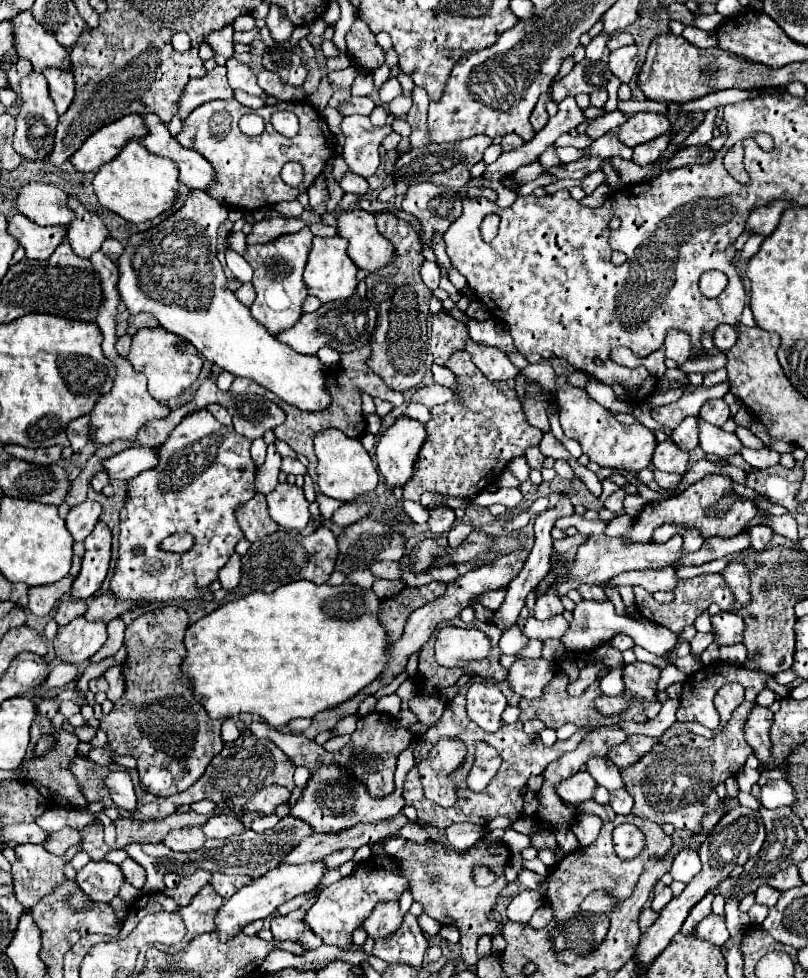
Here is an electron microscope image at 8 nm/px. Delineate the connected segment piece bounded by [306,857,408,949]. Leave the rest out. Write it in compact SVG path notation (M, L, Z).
M370 857L368 861L360 863L352 875L342 877L338 883L322 889L316 903L306 915L306 923L316 935L322 937L326 945L336 945L344 949L352 945L352 931L364 923L378 901L398 901L402 891L406 889L408 881L402 877L392 857Z

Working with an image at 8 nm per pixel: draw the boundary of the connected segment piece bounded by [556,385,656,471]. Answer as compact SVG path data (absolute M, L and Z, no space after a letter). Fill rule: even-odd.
M572 385L558 387L556 405L560 409L560 425L564 429L564 435L578 441L582 453L588 455L590 461L598 463L600 467L622 467L626 471L642 471L650 465L656 437L644 425L635 422L628 427L618 423L612 413L606 411L602 405L592 405L592 399L584 389Z

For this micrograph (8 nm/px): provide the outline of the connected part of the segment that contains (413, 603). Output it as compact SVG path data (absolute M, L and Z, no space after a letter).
M428 583L424 587L406 587L398 595L380 601L380 623L388 633L390 643L398 641L410 613L446 591L444 583Z

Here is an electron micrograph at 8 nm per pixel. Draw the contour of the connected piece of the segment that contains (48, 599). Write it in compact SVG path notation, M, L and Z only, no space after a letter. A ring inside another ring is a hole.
M74 557L72 561L72 569L70 573L56 581L54 585L42 585L42 587L30 587L28 589L28 609L34 613L34 615L40 615L40 617L46 617L54 607L56 603L70 593L72 589L72 583L74 579L78 577L80 573L80 557Z

